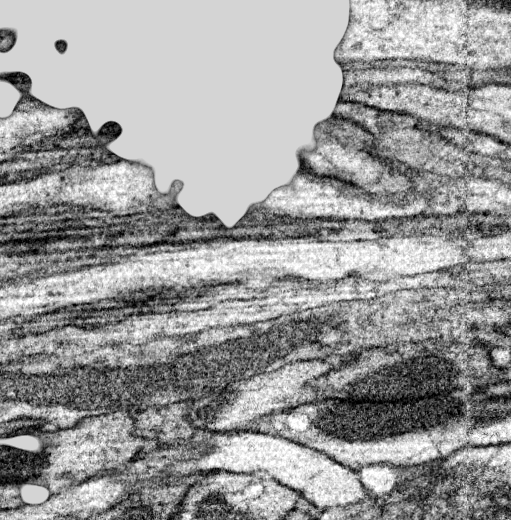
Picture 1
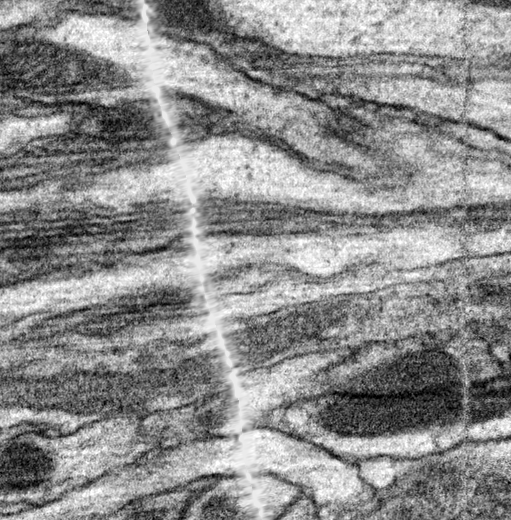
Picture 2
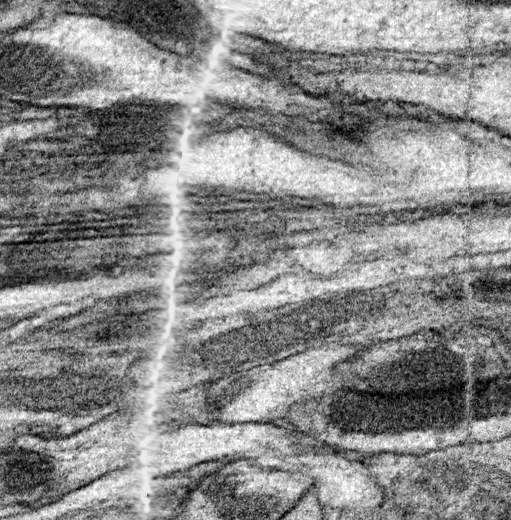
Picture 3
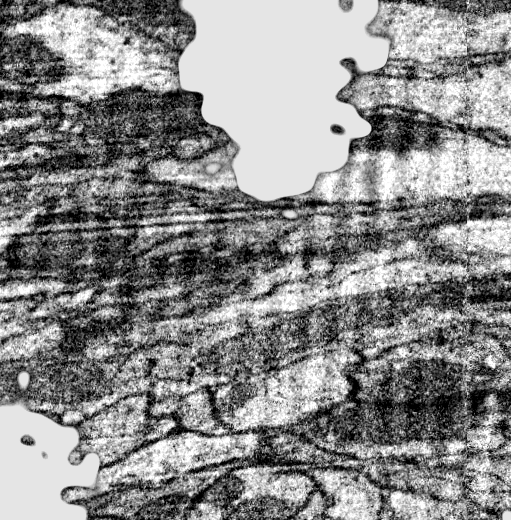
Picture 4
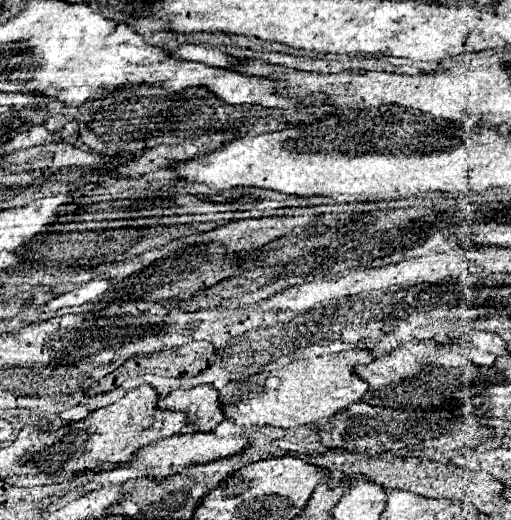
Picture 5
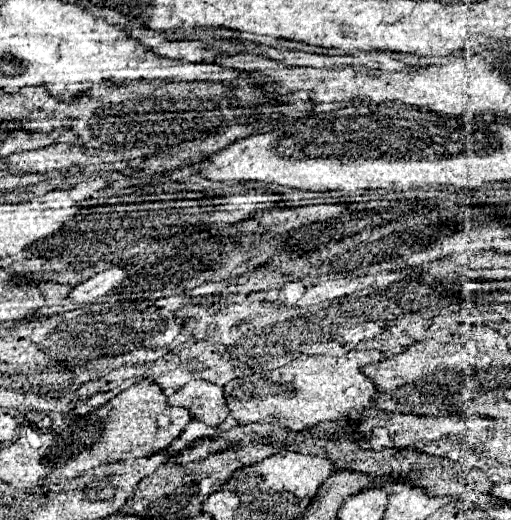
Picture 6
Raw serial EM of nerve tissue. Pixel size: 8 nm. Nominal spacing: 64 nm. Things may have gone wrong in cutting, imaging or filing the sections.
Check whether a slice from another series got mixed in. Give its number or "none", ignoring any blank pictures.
none

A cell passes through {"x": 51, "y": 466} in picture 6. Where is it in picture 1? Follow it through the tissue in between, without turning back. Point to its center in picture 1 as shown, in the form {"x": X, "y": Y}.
{"x": 28, "y": 466}

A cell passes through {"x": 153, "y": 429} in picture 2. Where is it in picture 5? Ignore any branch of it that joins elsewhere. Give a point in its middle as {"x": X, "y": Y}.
{"x": 201, "y": 404}

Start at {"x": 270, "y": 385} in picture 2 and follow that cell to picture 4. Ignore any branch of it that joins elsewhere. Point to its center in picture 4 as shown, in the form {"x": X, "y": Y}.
{"x": 292, "y": 396}

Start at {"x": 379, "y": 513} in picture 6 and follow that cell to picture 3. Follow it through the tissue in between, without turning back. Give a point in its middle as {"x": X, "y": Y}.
{"x": 342, "y": 484}

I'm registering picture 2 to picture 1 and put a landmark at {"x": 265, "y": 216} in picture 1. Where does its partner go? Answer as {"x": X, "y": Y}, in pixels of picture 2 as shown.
{"x": 263, "y": 210}

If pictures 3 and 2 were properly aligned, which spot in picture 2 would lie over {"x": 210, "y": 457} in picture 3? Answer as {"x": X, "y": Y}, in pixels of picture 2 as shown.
{"x": 210, "y": 472}

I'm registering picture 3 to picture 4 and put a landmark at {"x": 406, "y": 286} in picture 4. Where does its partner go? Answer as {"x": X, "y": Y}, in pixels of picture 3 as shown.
{"x": 408, "y": 277}

